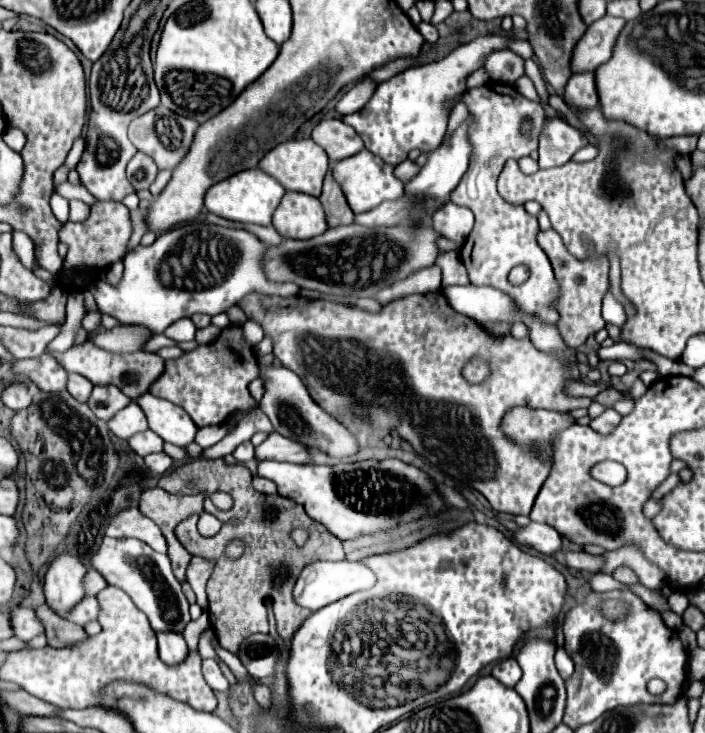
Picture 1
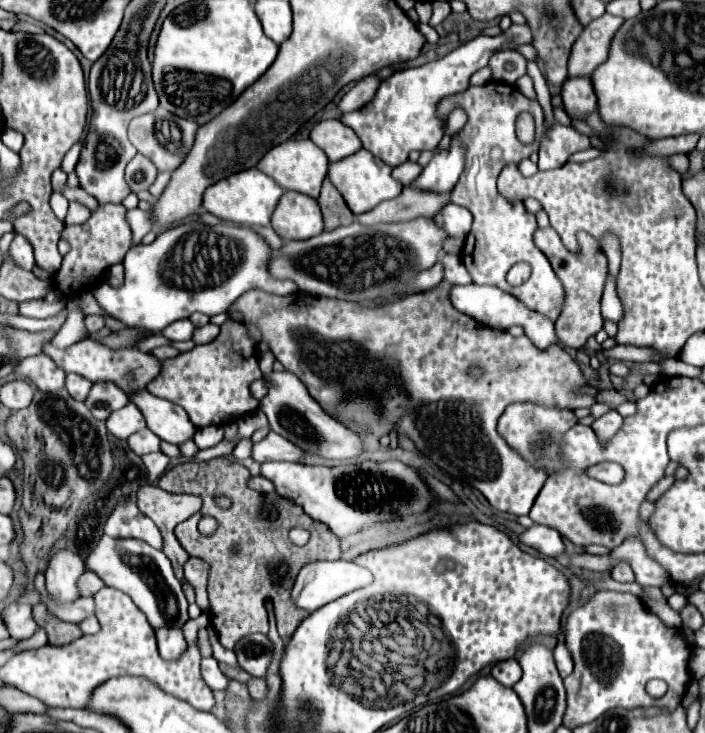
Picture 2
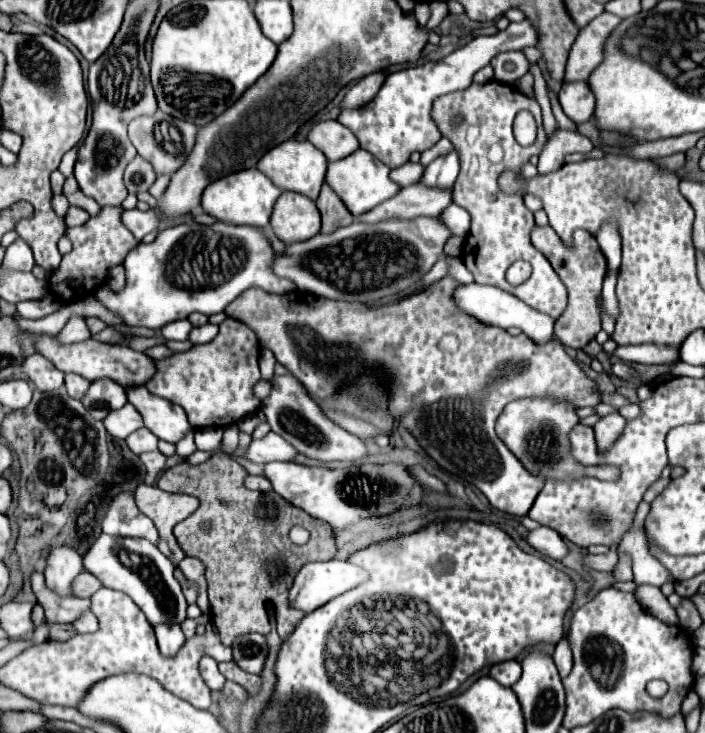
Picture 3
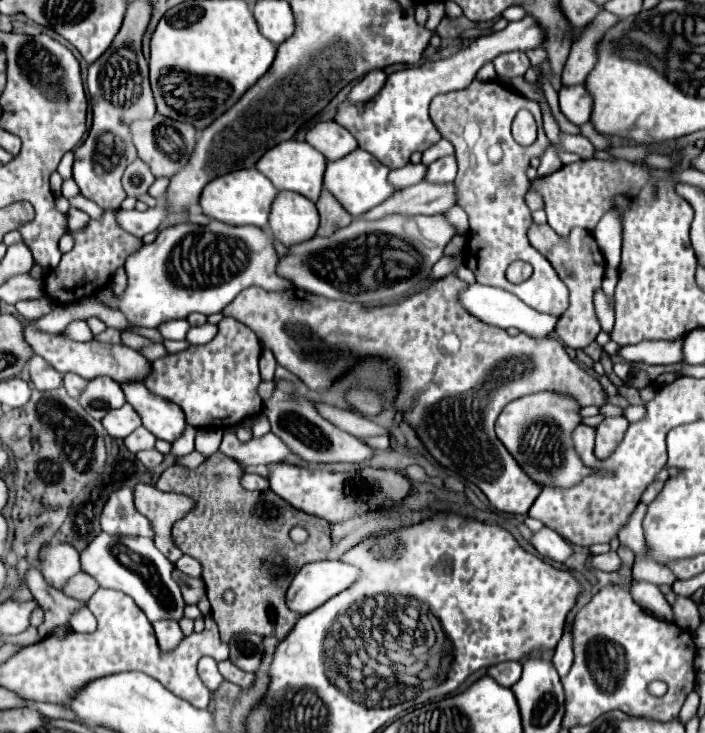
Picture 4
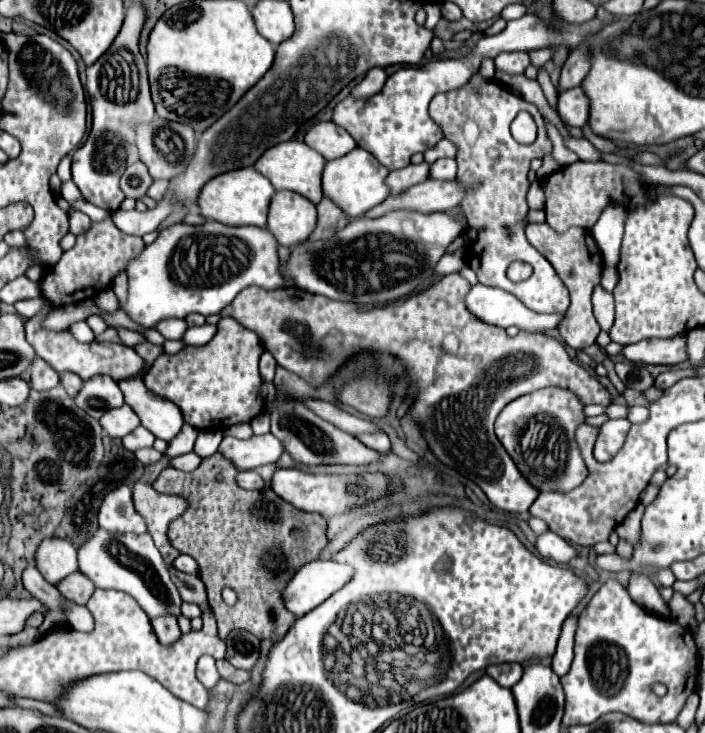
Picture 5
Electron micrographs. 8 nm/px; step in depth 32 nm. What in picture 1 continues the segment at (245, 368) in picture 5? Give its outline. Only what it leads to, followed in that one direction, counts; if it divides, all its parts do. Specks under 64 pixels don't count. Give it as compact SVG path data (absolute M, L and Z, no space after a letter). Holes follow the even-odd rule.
M240 326L226 328L212 344L198 346L178 360L166 360L166 370L152 384L150 394L170 400L184 408L198 428L222 424L234 412L248 410L256 400L248 392L248 384L258 378L258 362L254 350L244 342Z

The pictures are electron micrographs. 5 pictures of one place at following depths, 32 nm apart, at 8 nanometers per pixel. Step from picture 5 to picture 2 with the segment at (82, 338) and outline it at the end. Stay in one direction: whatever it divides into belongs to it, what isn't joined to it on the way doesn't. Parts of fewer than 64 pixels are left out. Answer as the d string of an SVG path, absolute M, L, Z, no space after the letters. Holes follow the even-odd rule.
M70 296L66 308L68 308L68 318L52 340L52 346L60 348L60 350L64 350L64 348L72 346L74 342L86 338L86 334L88 334L84 328L84 314L78 310L78 296Z

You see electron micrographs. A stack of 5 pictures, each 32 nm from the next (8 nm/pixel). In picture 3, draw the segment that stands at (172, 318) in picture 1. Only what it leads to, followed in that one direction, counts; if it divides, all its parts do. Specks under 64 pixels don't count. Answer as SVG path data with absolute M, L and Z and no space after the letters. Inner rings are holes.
M192 222L192 226L180 224L162 230L152 244L138 244L128 252L124 260L126 286L120 292L102 284L94 290L94 296L104 308L118 314L126 326L162 330L166 324L188 318L192 312L202 312L206 316L224 312L226 306L248 288L262 288L272 294L296 290L292 280L274 276L272 260L274 250L258 228L232 226L226 222L216 222L212 226L202 226L198 222Z

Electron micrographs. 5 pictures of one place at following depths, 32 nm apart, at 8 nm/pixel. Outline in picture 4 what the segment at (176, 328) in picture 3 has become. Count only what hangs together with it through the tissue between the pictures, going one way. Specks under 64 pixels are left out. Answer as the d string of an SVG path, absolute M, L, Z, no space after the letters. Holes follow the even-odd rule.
M172 320L172 322L162 324L158 330L166 340L186 340L190 324L188 320Z

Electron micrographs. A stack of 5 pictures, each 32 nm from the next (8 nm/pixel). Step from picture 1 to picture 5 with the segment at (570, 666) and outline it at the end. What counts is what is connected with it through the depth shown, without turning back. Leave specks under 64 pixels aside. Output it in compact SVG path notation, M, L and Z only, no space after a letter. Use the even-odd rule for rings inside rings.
M576 616L566 618L564 626L562 626L562 634L558 640L558 648L556 654L552 656L552 670L558 676L564 676L572 664L572 646L574 646L574 632L576 632Z

